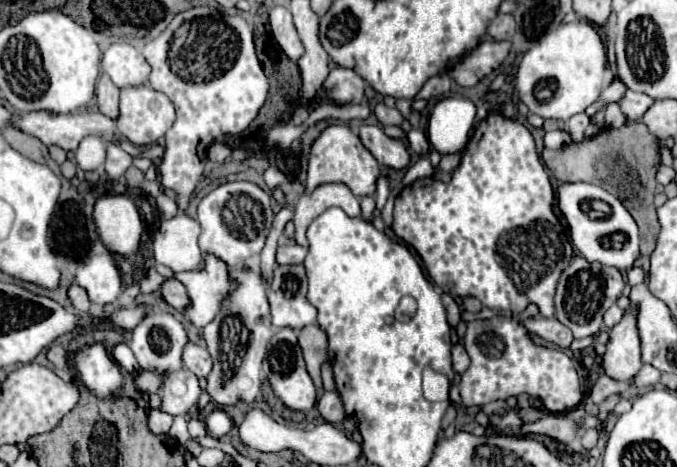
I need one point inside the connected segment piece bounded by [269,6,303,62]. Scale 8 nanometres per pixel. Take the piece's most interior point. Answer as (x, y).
(282, 26)

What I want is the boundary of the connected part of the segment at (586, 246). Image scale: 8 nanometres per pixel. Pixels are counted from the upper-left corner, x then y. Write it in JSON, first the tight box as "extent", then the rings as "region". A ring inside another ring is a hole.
{"extent":[557,182,639,270],"region":[[[561,182],[557,186],[557,206],[565,216],[571,244],[579,250],[579,254],[587,262],[601,262],[605,266],[615,266],[619,270],[627,270],[639,258],[639,230],[633,216],[625,210],[617,196],[611,192],[593,186],[593,184],[577,184],[577,182]],[[603,206],[607,206],[607,210]],[[607,238],[607,242],[605,242]]]}

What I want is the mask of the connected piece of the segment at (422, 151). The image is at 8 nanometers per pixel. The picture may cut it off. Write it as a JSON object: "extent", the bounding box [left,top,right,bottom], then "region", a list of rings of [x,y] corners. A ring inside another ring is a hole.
{"extent":[407,130,431,156],"region":[[[411,130],[407,134],[407,140],[409,140],[409,150],[419,154],[419,156],[427,156],[429,150],[431,150],[431,144],[427,140],[427,134],[421,132],[421,130]]]}

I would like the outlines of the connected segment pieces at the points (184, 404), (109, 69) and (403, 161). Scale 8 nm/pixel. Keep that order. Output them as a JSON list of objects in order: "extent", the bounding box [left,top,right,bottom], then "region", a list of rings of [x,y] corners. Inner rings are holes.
[{"extent":[161,368,201,416],"region":[[[181,368],[177,372],[173,372],[165,382],[163,382],[163,406],[161,410],[165,410],[171,416],[177,414],[185,414],[187,410],[191,410],[199,396],[201,396],[201,386],[199,380],[193,372],[189,372],[187,368]]]},{"extent":[101,44,151,88],"region":[[[111,44],[103,54],[101,66],[117,88],[143,86],[149,82],[151,74],[151,66],[131,44]]]},{"extent":[359,126,411,170],"region":[[[361,126],[359,138],[381,166],[393,170],[403,170],[409,166],[411,154],[407,146],[399,138],[389,138],[379,126]]]}]

